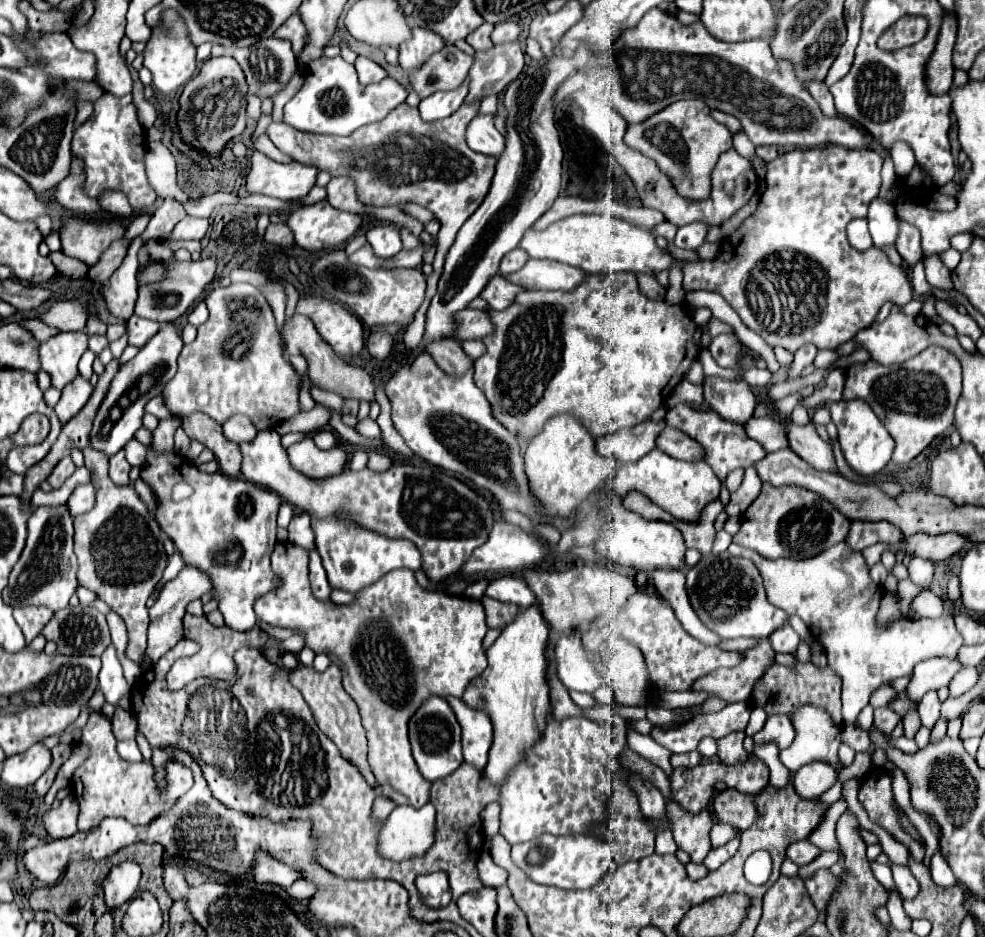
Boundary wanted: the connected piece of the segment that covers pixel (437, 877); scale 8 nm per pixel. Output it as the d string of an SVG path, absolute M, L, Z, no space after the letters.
M444 872L420 876L416 886L422 900L432 908L440 908L450 902L450 888L448 888L448 878L444 876Z

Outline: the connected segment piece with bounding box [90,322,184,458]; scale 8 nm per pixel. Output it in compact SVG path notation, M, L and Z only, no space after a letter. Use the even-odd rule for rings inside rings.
M166 324L160 328L160 332L138 352L134 360L120 366L120 372L110 382L110 388L96 412L92 432L90 432L90 446L92 450L98 450L106 454L108 458L114 456L118 450L124 448L124 444L134 438L134 432L142 426L142 414L144 406L150 398L158 396L164 386L174 378L176 374L176 358L182 350L182 338L178 334L176 324Z

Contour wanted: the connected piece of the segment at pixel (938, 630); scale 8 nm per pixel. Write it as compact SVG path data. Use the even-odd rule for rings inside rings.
M840 542L820 556L808 560L768 560L758 552L730 544L732 556L750 558L764 580L766 598L770 604L782 608L788 614L796 614L804 620L816 640L824 646L828 664L842 678L842 718L844 724L854 724L860 710L868 704L870 694L884 682L896 680L912 672L912 668L936 656L956 656L962 642L960 632L954 626L954 616L944 614L936 620L898 620L888 624L886 630L878 628L876 612L882 598L882 588L868 580L868 566L860 552L850 550L846 542Z

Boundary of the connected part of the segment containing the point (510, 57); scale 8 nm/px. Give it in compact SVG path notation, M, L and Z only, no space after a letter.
M496 44L488 52L476 52L464 104L474 104L486 96L500 94L518 78L522 68L524 54L520 44Z

